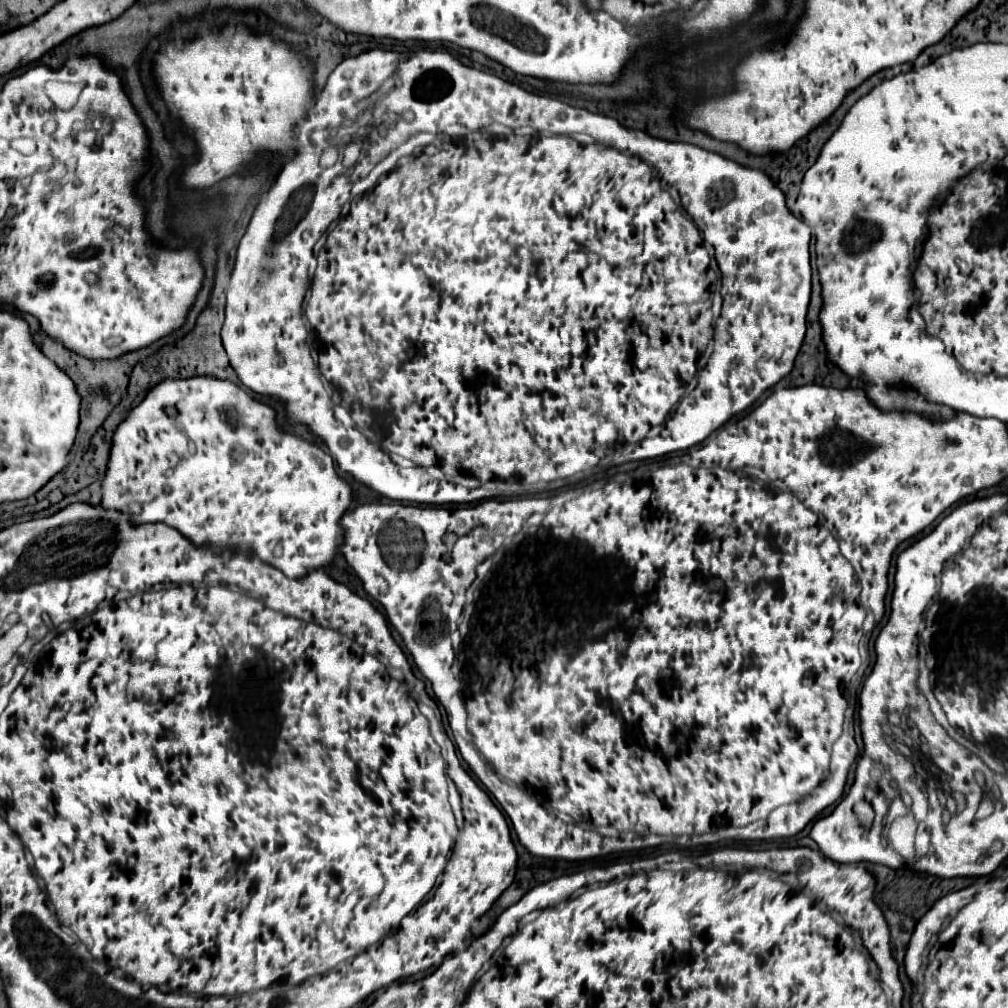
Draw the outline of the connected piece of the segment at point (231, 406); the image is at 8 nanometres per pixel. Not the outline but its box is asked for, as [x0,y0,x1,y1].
[103,376,353,578]

